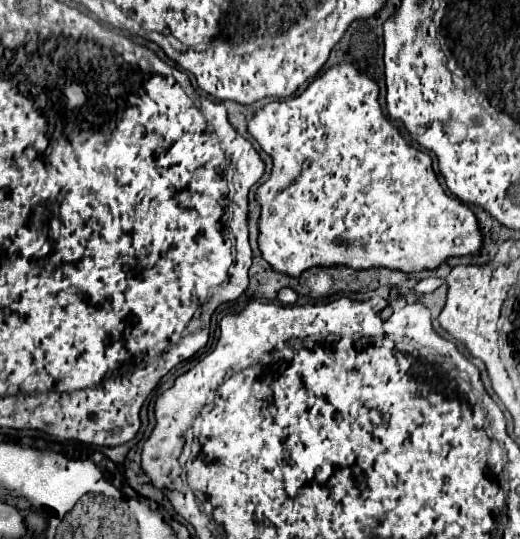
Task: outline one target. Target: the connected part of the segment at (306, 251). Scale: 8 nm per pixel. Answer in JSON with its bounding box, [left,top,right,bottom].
[247,62,483,278]

